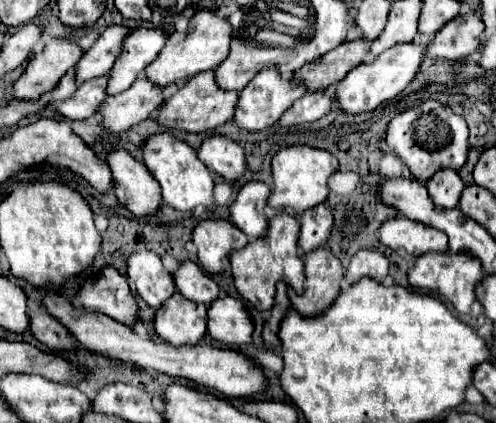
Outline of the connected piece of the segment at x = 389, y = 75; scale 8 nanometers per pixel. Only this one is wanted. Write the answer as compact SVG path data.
M399 44L399 46L385 50L377 58L367 58L365 62L355 66L337 84L337 90L333 94L335 106L343 114L351 114L351 116L357 116L357 114L363 114L363 112L373 112L379 104L393 100L413 80L423 58L425 58L425 46L417 46L417 44Z

